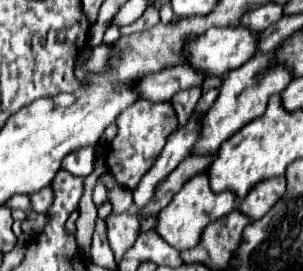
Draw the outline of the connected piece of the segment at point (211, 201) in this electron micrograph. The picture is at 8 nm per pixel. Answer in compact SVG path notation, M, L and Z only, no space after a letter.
M197 173L197 177L191 177L191 181L187 181L187 185L183 185L183 189L179 191L179 195L173 197L171 205L167 205L167 209L163 209L163 213L159 213L157 217L157 233L175 249L183 251L183 249L191 249L199 243L201 231L205 229L205 225L217 221L219 217L225 217L227 213L231 213L235 209L235 193L231 191L223 191L223 193L213 193L209 187L209 173Z

